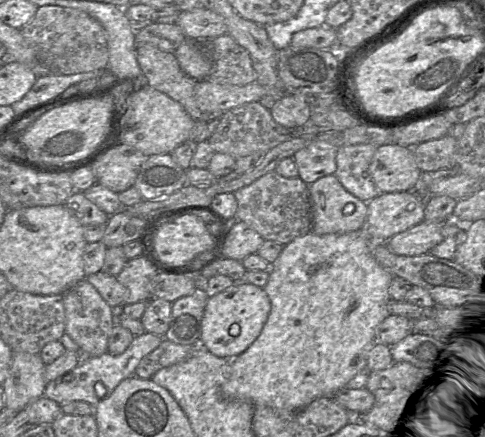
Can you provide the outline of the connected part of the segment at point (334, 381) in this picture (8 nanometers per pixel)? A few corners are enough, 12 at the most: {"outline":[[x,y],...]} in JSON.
{"outline":[[365,228],[284,245],[222,395],[293,413],[367,372],[393,274]]}

